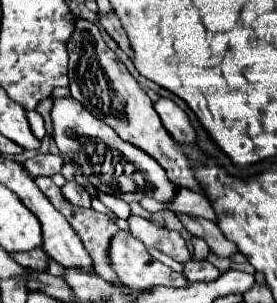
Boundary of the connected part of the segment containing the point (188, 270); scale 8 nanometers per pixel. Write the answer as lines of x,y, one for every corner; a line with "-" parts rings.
199,260
199,262
187,262
185,266
185,276
189,282
195,280
215,280
215,276
219,276
221,272
207,260

